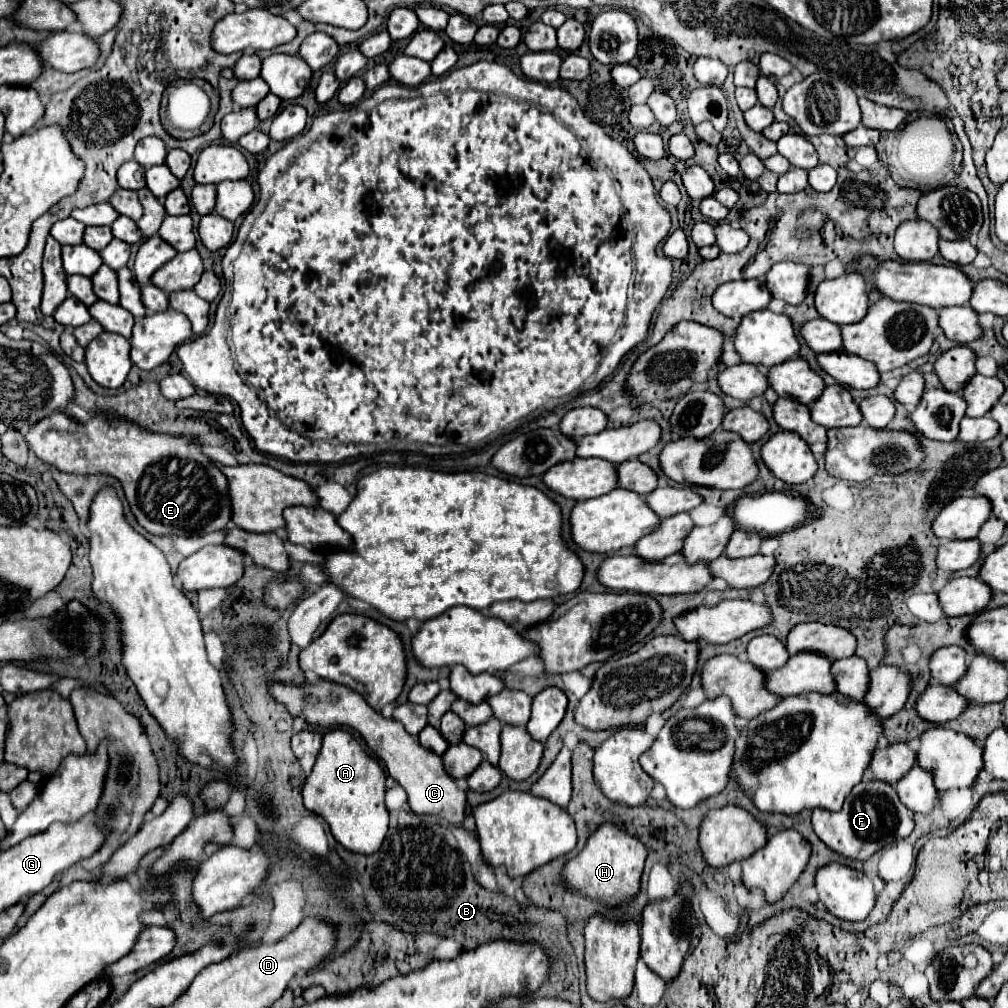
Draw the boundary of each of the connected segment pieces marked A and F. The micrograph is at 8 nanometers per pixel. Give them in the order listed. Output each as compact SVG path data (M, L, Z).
M336 729L322 739L320 755L302 789L304 807L328 823L330 833L344 849L370 855L376 853L388 831L384 783L386 775L378 761L372 759L348 731Z
M860 781L844 801L844 807L838 813L814 809L812 813L812 829L832 851L848 857L866 861L876 851L884 849L892 841L904 839L914 829L914 815L898 801L892 785L884 785L882 781Z

